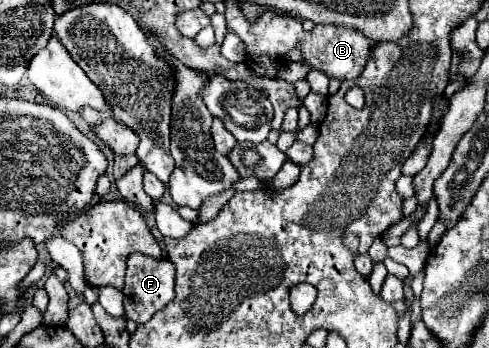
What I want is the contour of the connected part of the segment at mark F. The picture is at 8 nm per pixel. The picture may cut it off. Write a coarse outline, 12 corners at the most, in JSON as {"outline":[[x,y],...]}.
{"outline":[[128,257],[126,319],[146,323],[174,299],[168,259]]}

